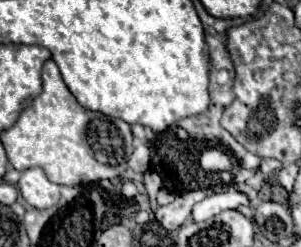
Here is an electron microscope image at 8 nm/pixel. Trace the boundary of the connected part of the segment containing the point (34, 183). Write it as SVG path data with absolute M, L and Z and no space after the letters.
M27 168L27 170L23 170L17 186L19 186L23 198L31 206L35 206L39 210L51 208L51 206L55 206L59 202L61 186L49 182L49 178L45 176L45 172L41 168Z

